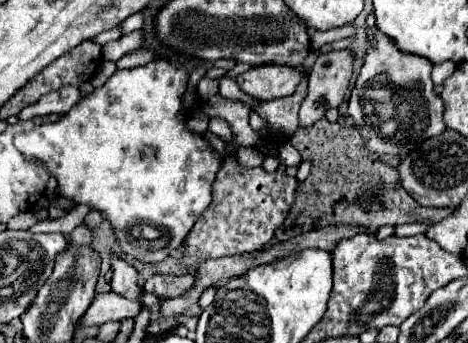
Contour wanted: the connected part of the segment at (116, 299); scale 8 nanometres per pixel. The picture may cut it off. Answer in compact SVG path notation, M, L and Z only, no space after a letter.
M114 291L110 293L100 293L94 297L92 305L88 307L86 315L82 317L80 323L84 325L102 325L106 321L122 321L122 319L134 319L142 311L140 301L126 299L122 295L116 295Z

